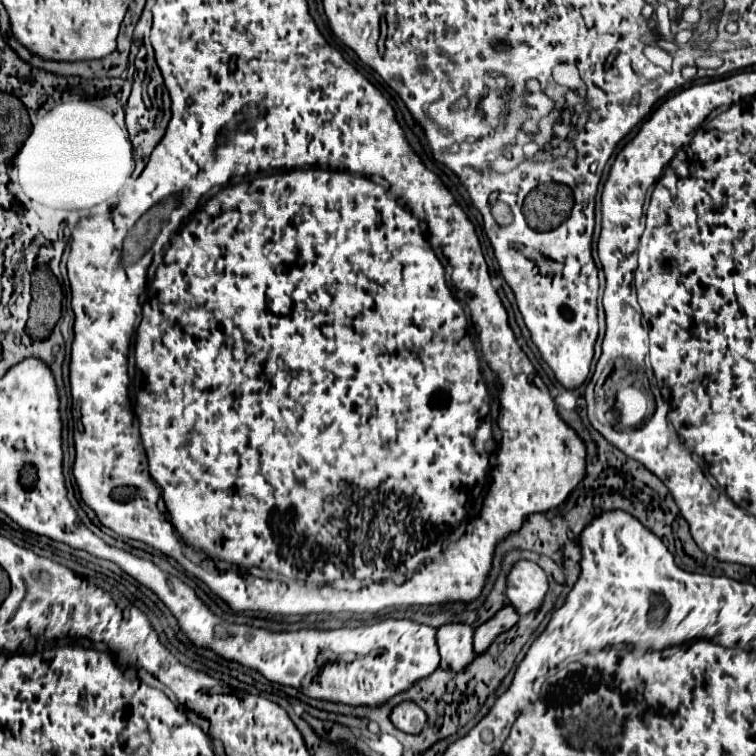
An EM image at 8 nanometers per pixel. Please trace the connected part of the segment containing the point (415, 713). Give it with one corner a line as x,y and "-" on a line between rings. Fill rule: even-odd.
401,703
399,707
393,709
391,721
397,729
405,733
421,733
423,725
427,723
427,715
423,709
419,709
415,703

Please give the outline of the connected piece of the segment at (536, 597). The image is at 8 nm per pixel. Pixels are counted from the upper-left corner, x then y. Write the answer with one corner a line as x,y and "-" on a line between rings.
519,561
513,565
507,579
507,597
519,615
537,611
547,593
547,575
533,561

